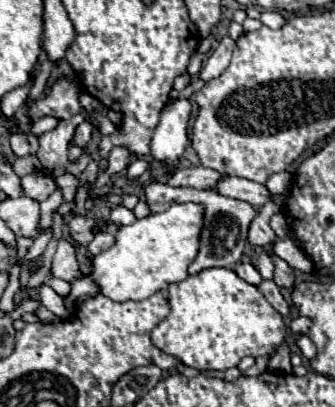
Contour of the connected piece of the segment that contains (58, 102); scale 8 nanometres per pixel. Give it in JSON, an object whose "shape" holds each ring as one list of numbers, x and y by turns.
{"shape":[[60,78,52,92,38,102,32,102,30,116,32,120,38,120,42,116,56,116,56,118,70,118,80,112,78,102,78,86,66,78]]}

